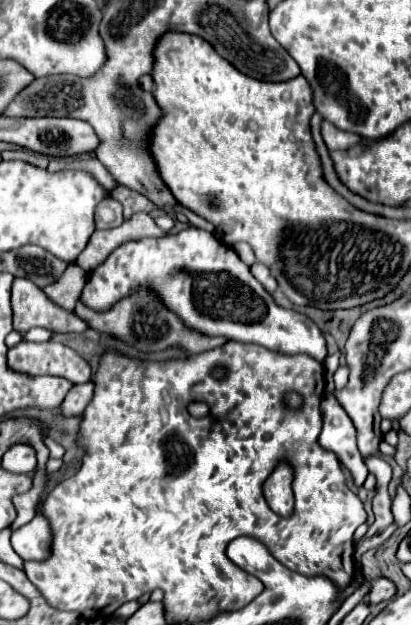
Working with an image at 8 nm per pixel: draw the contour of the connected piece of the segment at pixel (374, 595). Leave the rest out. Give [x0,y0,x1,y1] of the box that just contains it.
[365,577,395,605]

